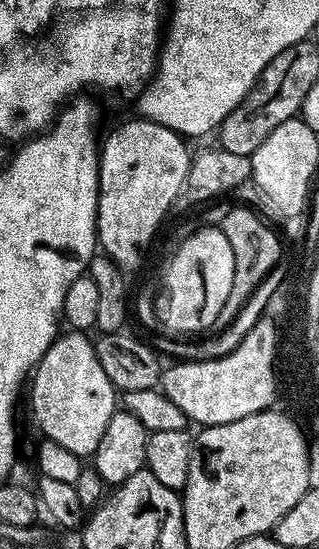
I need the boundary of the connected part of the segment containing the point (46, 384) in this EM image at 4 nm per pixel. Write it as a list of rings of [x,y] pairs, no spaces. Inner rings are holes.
[[[66,330],[57,336],[40,358],[38,367],[34,369],[29,388],[31,387],[30,412],[42,431],[41,435],[60,446],[65,446],[67,450],[72,450],[72,454],[90,458],[98,451],[100,438],[104,438],[104,429],[116,411],[116,389],[108,374],[104,374],[100,358],[96,358],[94,340],[86,336],[89,335],[82,330]]]

